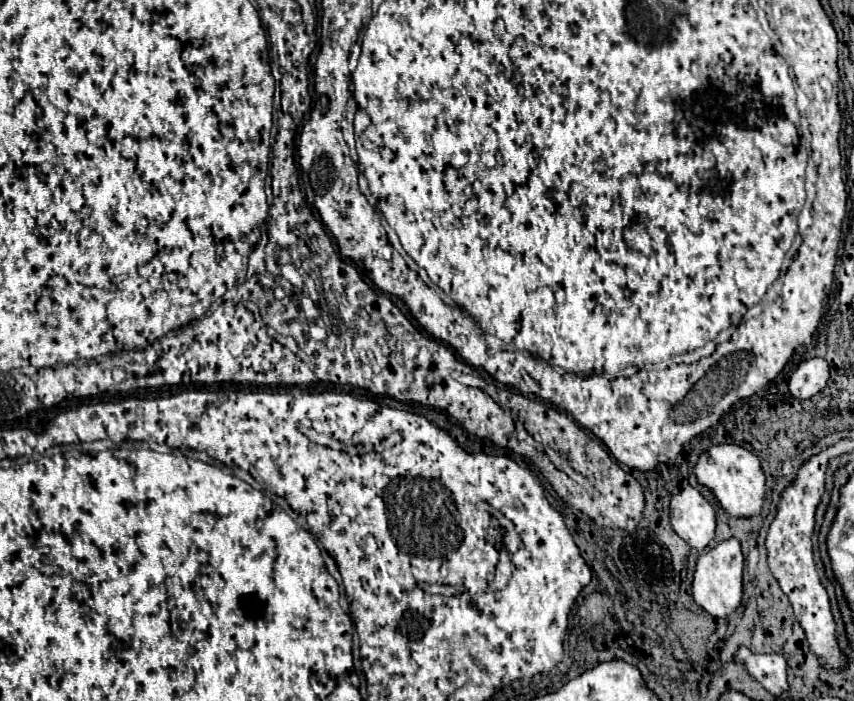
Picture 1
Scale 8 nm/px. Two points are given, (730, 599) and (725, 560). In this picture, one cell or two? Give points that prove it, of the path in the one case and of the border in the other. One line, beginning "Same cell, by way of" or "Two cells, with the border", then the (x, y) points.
Same cell, by way of (724, 580)

